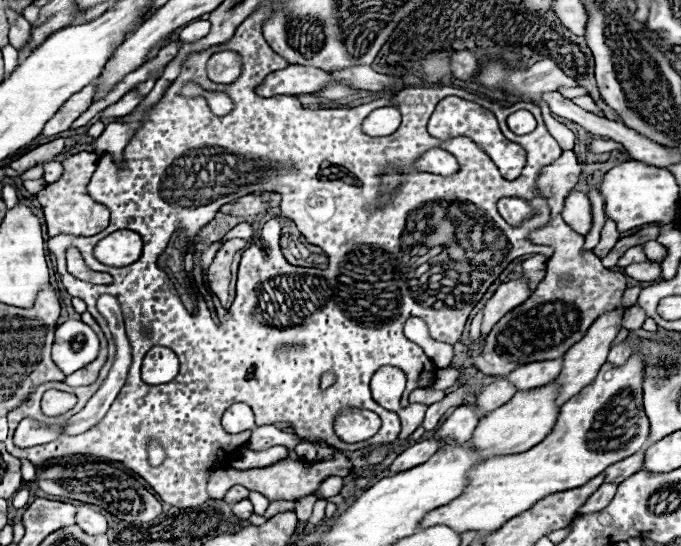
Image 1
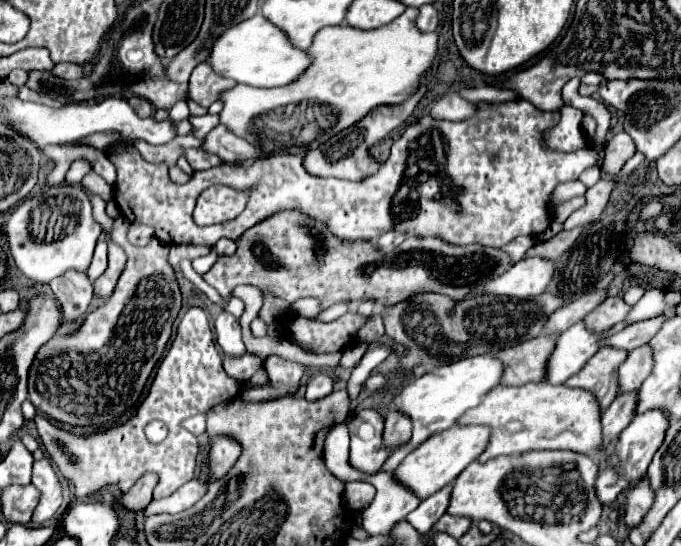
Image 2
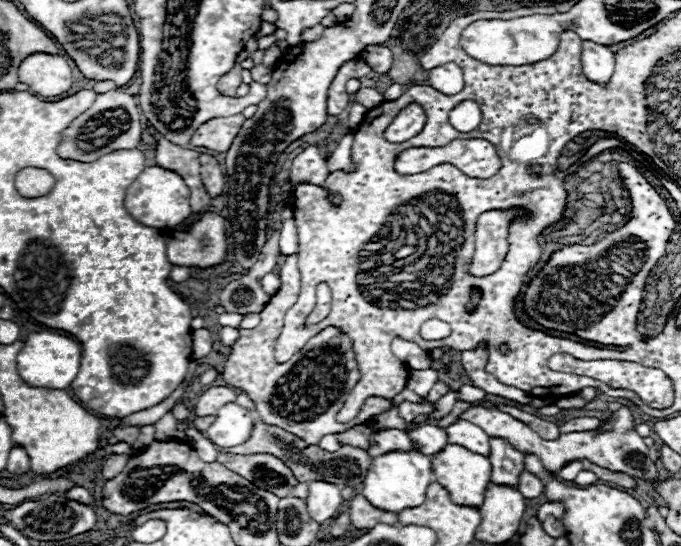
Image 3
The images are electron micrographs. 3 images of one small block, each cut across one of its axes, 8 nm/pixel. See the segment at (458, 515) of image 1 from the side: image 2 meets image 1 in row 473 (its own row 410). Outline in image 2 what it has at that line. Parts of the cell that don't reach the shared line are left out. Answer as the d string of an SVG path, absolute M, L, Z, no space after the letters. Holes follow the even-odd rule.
M530 382L524 386L504 386L492 388L484 400L468 410L460 422L462 424L484 424L492 428L490 444L480 454L480 462L486 462L504 454L522 454L530 450L572 450L590 456L596 464L612 454L606 450L602 424L600 424L600 404L588 392L568 386L552 386L548 382Z

